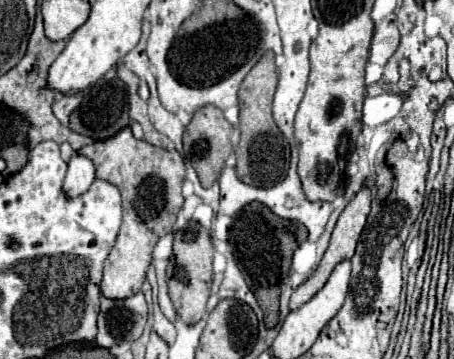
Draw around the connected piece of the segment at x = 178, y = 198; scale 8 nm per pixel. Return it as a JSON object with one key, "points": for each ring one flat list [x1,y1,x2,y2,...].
{"points":[[130,128,120,130,108,140,84,146,78,150,78,154,94,162,98,180,114,184,122,194,122,228,114,248,104,262,102,294,112,300,130,298,140,292,152,262,152,250,156,242,172,230,176,214,184,204,184,158,176,150,162,150,146,140,136,140]]}

